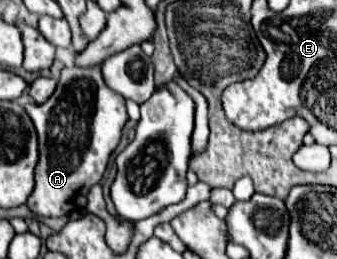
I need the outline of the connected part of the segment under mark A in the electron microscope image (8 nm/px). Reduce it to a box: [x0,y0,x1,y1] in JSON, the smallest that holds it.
[25,65,127,217]

